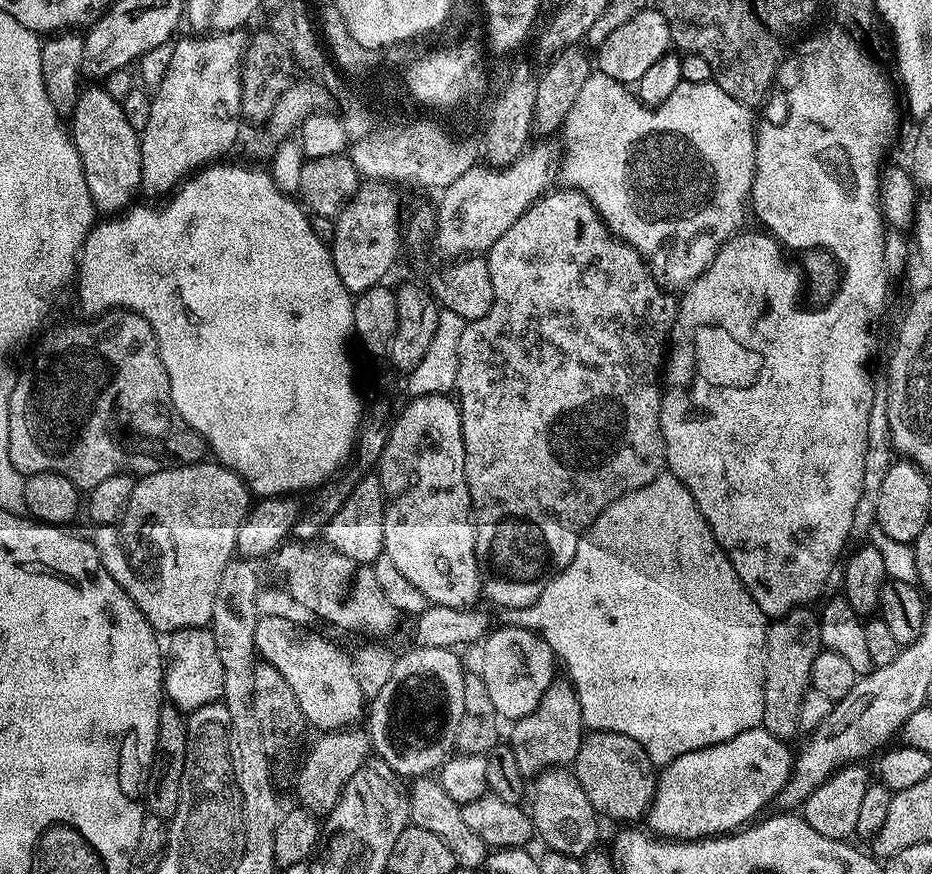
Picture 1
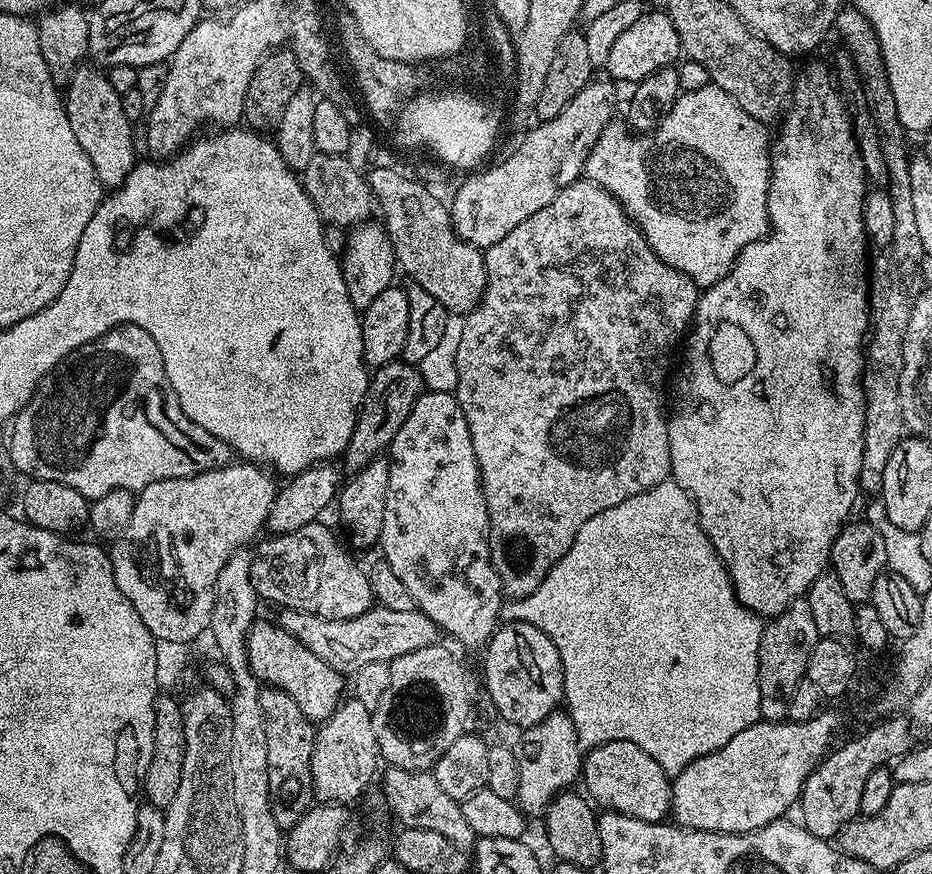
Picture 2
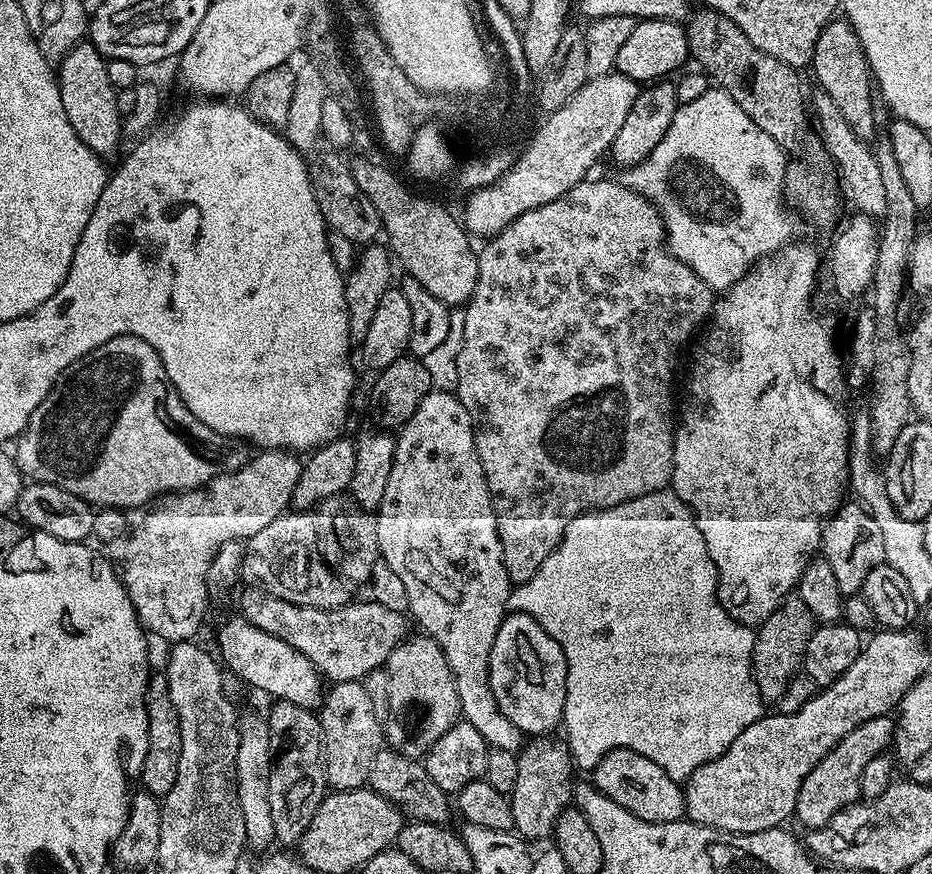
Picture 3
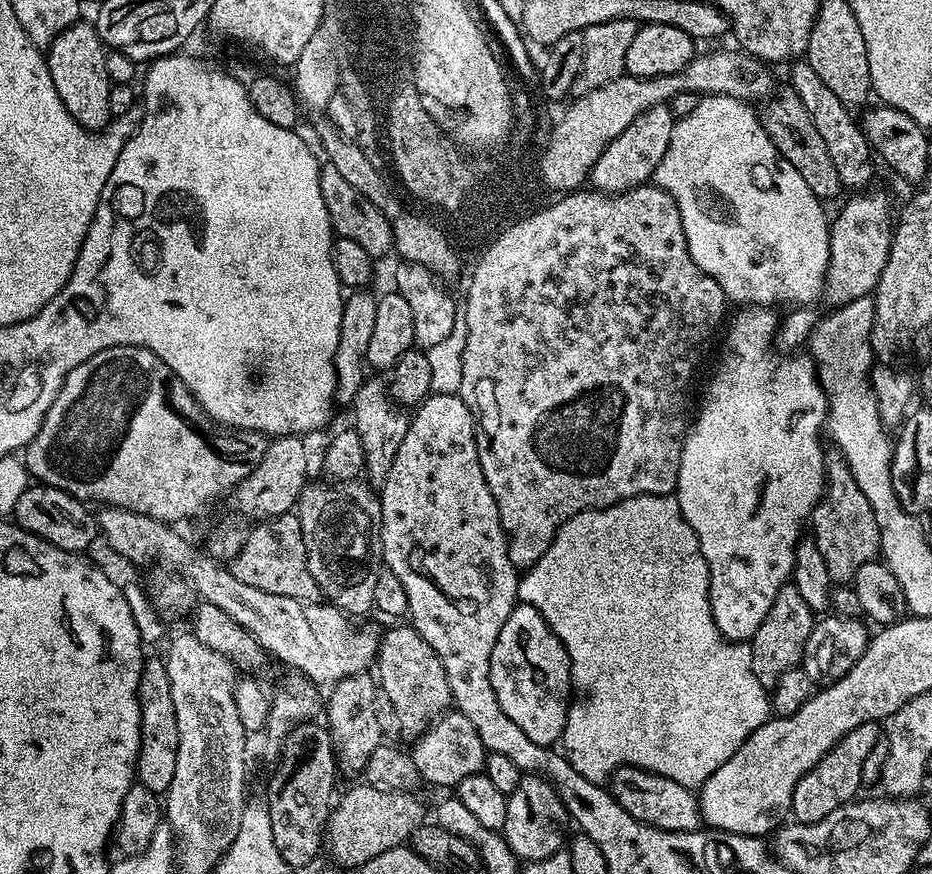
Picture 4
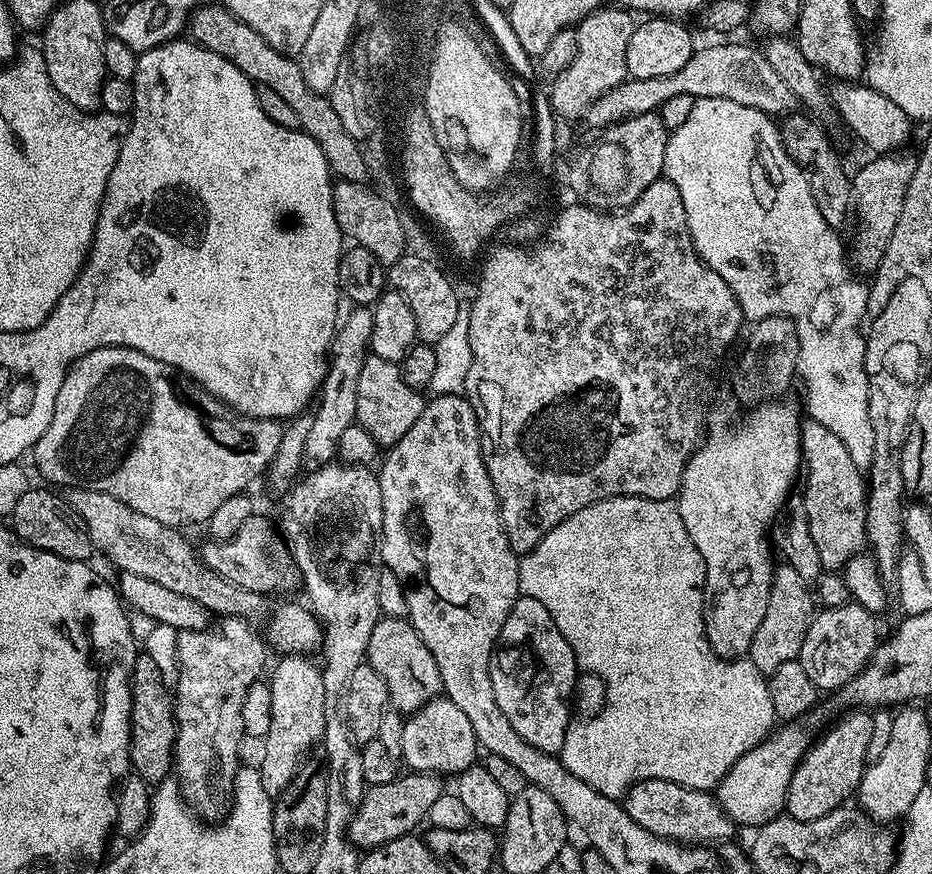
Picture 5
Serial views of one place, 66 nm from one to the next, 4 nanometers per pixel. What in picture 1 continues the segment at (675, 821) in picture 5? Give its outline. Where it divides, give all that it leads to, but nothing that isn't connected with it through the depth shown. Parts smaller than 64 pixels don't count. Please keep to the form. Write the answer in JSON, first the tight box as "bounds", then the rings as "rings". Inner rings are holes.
{"bounds":[574,731,658,822],"rings":[[[589,731],[580,744],[574,771],[578,782],[582,782],[582,790],[586,790],[586,798],[590,798],[590,806],[594,806],[601,817],[624,820],[620,822],[636,822],[639,816],[640,819],[647,817],[656,793],[658,768],[634,738],[626,738],[626,734]]]}

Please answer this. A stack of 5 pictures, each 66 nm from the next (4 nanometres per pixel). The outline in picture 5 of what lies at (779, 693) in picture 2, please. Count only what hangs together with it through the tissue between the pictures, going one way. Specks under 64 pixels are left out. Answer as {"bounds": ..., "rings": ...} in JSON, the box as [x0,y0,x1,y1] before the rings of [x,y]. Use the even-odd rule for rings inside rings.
{"bounds":[747,562,814,674],"rings":[[[786,562],[781,563],[773,571],[772,585],[768,591],[766,602],[766,614],[762,614],[762,626],[752,639],[752,645],[748,648],[747,659],[751,660],[758,670],[765,674],[771,674],[782,666],[782,662],[790,662],[797,659],[802,650],[802,642],[806,638],[806,630],[810,630],[814,615],[814,592],[809,581],[798,578],[794,566]]]}

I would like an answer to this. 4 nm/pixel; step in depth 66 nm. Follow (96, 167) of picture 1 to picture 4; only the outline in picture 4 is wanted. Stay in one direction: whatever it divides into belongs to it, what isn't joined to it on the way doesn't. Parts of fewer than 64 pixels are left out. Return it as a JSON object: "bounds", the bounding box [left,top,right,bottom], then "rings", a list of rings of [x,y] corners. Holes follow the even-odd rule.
{"bounds":[46,23,113,132],"rings":[[[84,23],[71,24],[63,31],[46,49],[46,59],[50,78],[54,78],[54,90],[58,90],[58,98],[62,98],[66,110],[70,110],[70,114],[87,132],[98,132],[109,127],[113,119],[110,114],[113,82],[110,74],[106,74],[108,52],[96,32],[95,23]]]}

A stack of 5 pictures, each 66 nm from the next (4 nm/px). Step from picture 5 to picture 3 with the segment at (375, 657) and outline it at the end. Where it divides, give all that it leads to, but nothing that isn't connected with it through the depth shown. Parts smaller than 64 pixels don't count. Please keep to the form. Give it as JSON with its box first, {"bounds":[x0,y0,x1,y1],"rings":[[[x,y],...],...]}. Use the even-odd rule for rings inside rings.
{"bounds":[382,634,461,758],"rings":[[[412,634],[390,653],[386,671],[392,712],[382,724],[384,739],[395,752],[423,758],[434,742],[461,719],[458,686],[454,686],[450,662],[431,638]]]}

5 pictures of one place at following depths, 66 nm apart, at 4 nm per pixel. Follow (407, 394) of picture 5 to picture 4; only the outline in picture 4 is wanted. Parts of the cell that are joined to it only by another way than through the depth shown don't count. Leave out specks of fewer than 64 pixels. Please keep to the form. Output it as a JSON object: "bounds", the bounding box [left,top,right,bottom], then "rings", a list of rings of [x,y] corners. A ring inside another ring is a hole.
{"bounds":[350,378,409,490],"rings":[[[372,378],[365,379],[364,385],[352,399],[350,411],[353,420],[351,423],[356,429],[358,438],[362,438],[363,475],[373,489],[379,490],[384,487],[386,474],[390,474],[390,466],[394,466],[394,458],[398,455],[398,446],[402,446],[402,438],[406,438],[409,413],[404,413],[407,411],[392,399],[388,393],[387,383],[383,379],[372,380]]]}

